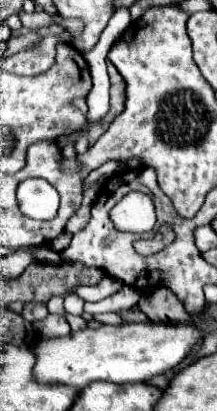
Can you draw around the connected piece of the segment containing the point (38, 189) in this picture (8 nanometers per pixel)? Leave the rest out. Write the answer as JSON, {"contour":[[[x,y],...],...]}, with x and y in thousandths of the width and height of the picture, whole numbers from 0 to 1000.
{"contour":[[[134,433],[88,448],[78,491],[115,526],[152,535],[235,535],[272,506],[272,472],[217,438]]]}

